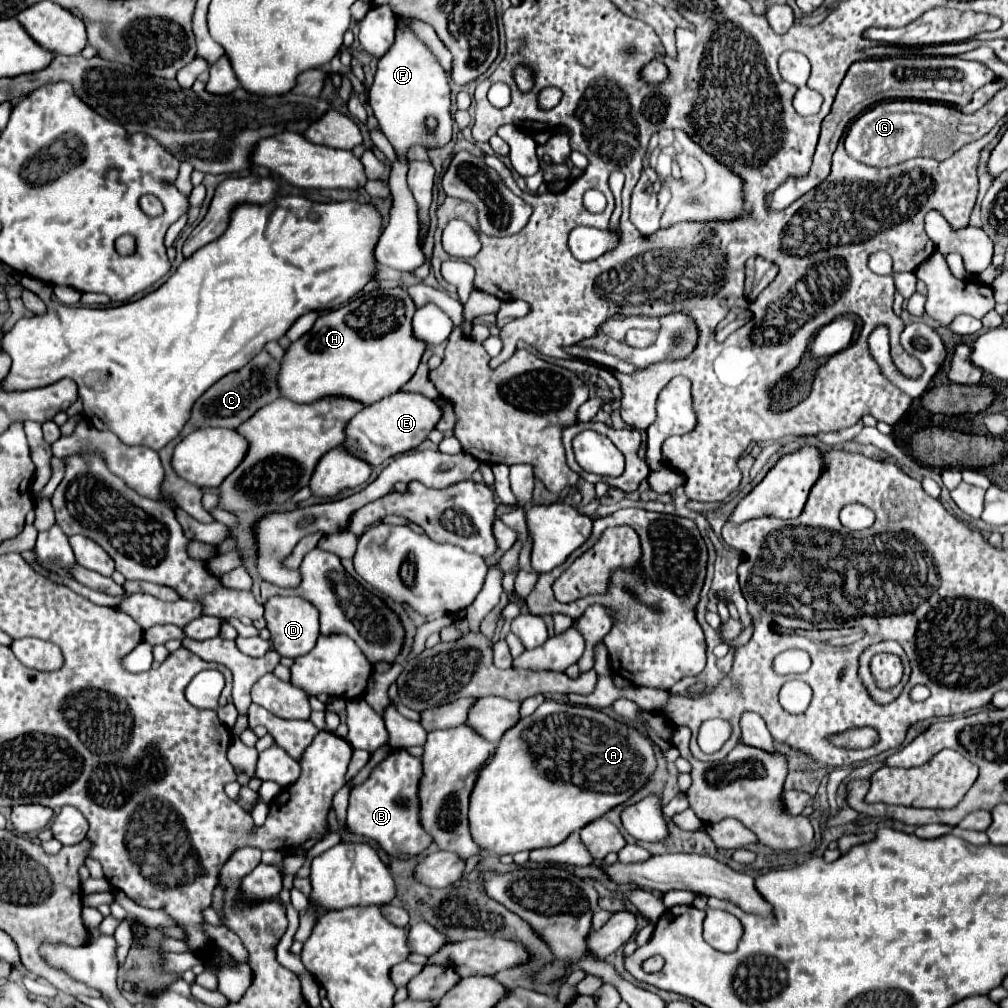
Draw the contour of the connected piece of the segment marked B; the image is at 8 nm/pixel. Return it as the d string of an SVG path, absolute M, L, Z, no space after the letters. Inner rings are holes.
M406 749L392 751L384 761L380 761L372 769L364 783L352 789L348 805L350 833L376 841L388 855L400 861L418 857L434 841L432 835L426 833L420 825L420 801L418 801L420 779L422 759L412 757Z

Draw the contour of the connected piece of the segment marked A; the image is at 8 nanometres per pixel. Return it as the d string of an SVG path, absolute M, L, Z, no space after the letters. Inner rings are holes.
M546 701L538 707L534 715L522 717L518 725L504 733L494 759L480 773L474 793L470 795L468 817L472 837L482 849L492 855L514 855L524 849L532 851L558 845L570 833L584 827L580 831L582 841L586 843L590 855L596 861L602 861L608 853L618 853L626 845L616 825L612 825L602 815L612 811L616 805L626 803L640 787L644 787L652 779L654 771L654 749L650 739L642 735L640 729L620 723L592 707Z

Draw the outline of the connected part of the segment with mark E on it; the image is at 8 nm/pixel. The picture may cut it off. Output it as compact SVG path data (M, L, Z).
M398 391L390 397L384 397L382 401L376 401L374 405L368 405L350 425L346 425L346 441L344 449L352 453L358 459L364 459L372 467L384 463L386 459L416 449L436 427L436 423L442 417L442 409L428 397L420 393L408 393Z

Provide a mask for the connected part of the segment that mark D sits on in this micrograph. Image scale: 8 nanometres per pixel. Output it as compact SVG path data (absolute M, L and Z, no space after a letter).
M272 597L264 605L264 617L268 621L268 631L272 633L272 645L282 657L300 657L314 649L318 639L318 611L308 601L300 597Z

